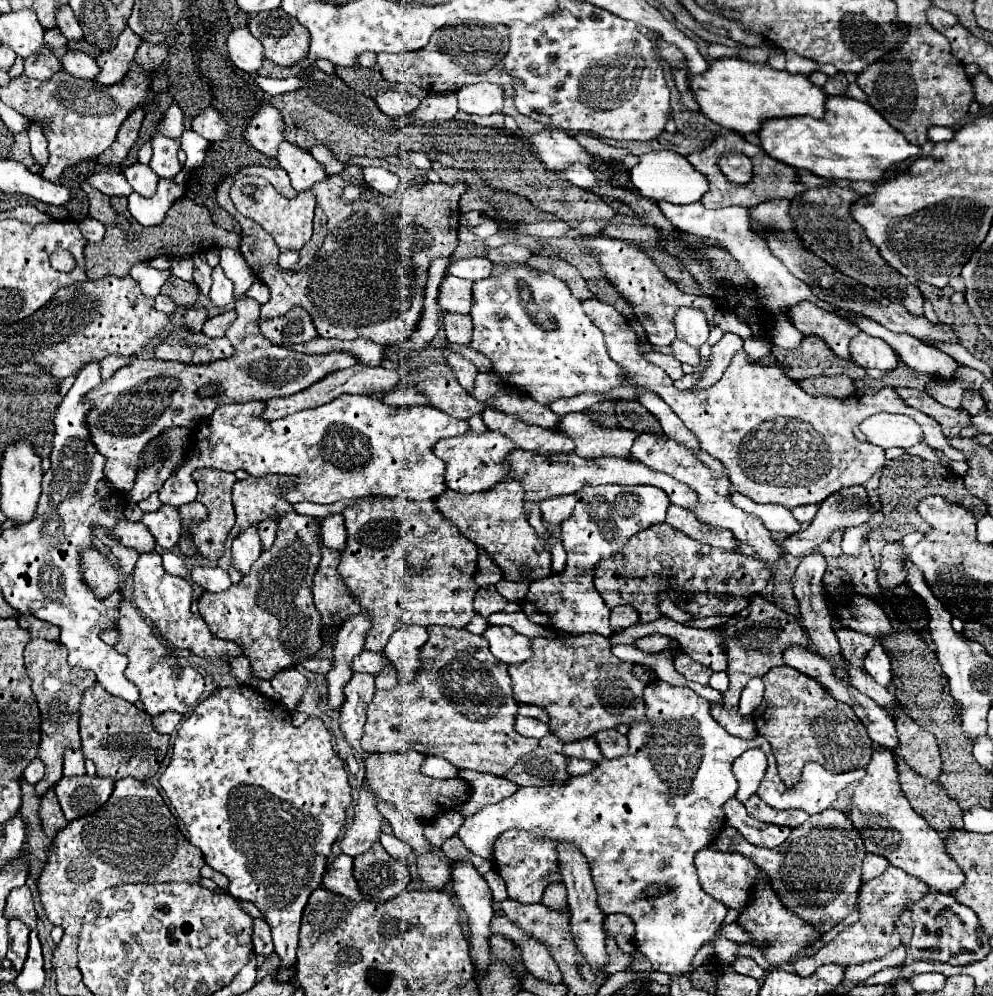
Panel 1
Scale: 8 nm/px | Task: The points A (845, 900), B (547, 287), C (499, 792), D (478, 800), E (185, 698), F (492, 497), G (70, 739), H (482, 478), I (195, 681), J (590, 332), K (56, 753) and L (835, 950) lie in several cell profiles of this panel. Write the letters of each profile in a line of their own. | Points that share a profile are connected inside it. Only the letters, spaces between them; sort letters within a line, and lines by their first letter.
A
B J
C D
E I
F
G K
H
L

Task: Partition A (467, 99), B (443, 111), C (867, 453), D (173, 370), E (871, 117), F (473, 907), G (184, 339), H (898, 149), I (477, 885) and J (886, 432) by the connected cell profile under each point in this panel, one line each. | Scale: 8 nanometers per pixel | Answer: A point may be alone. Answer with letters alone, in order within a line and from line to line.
A
B
C
D
E H
F I
G
J

